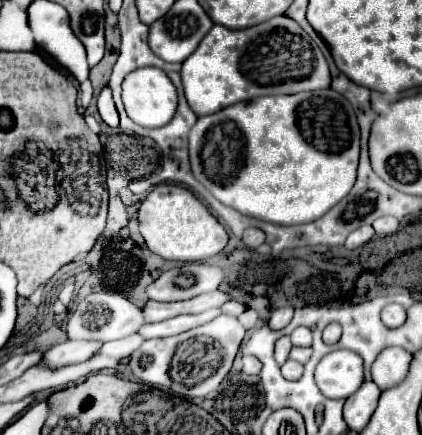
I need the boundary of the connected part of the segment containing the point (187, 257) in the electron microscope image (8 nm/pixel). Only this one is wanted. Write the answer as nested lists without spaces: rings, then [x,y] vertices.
[[[158,184],[140,204],[138,220],[146,246],[166,260],[202,262],[216,256],[228,244],[228,232],[224,226],[190,190],[178,184]]]

